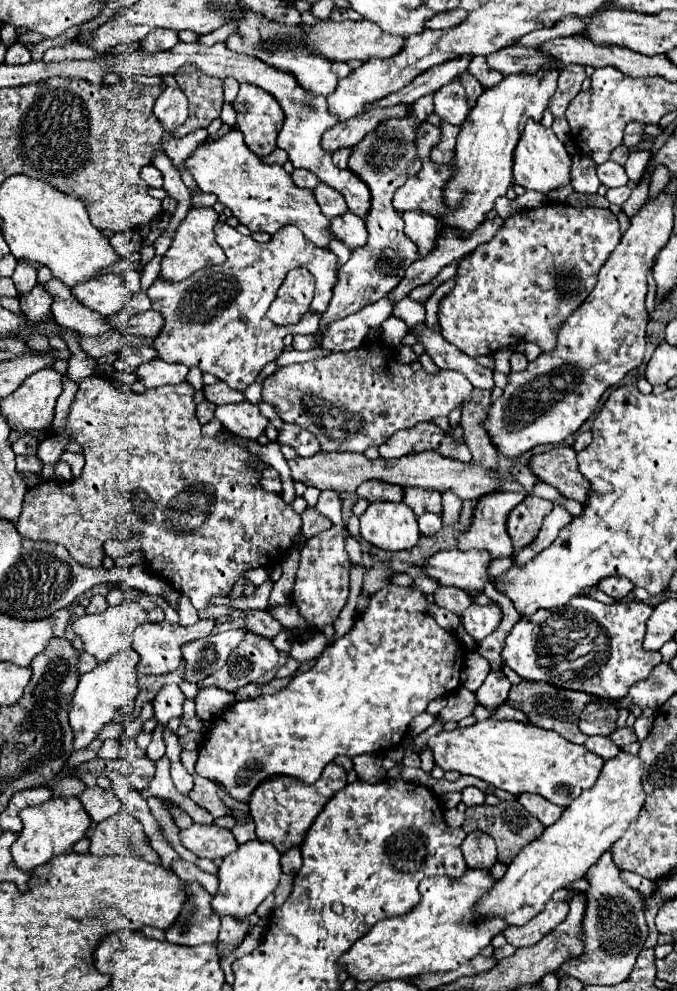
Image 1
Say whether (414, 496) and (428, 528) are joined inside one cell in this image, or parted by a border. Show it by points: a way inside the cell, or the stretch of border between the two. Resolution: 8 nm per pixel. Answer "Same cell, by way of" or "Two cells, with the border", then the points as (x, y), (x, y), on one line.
Two cells, with the border (418, 516), (425, 514), (426, 512), (433, 512), (434, 514), (441, 515)

